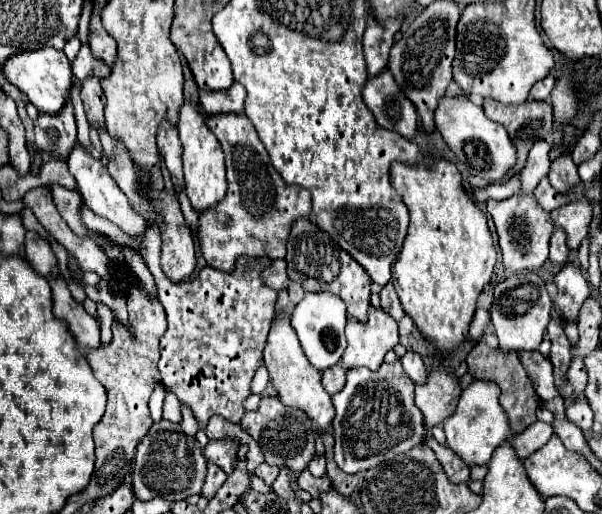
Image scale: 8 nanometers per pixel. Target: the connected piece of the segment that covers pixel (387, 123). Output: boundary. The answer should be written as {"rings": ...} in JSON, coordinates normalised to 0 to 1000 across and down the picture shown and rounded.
{"rings":[[[636,138],[630,154],[613,154],[603,173],[603,196],[620,220],[630,247],[659,255],[663,263],[686,270],[693,259],[693,220],[683,196],[663,177],[653,146]]]}

